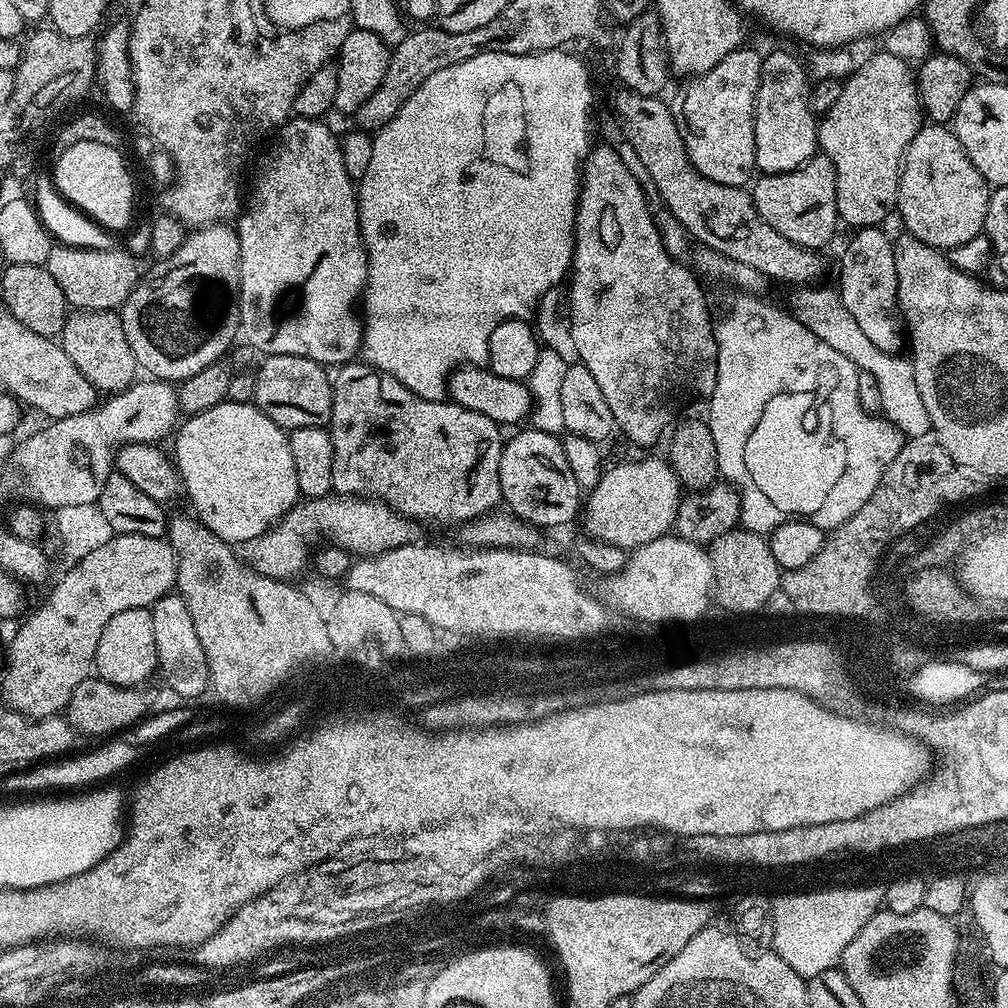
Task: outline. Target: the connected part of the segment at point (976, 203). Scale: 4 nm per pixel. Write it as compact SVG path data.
M931 122L920 127L904 155L896 195L895 211L898 216L900 212L907 235L941 250L962 246L984 232L989 195L990 185L978 174L951 127Z

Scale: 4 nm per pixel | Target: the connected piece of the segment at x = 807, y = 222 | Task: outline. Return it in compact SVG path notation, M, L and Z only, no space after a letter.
M817 154L801 168L789 172L769 172L759 178L761 180L757 179L750 188L754 206L758 214L762 214L762 218L770 222L778 234L782 234L782 238L790 238L790 242L803 248L817 250L831 242L840 215L836 201L836 171L828 156Z

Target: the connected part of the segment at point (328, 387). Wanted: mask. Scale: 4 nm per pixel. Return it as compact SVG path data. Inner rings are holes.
M278 354L264 356L256 377L254 403L277 426L285 430L314 426L323 428L332 423L332 381L325 365L315 364L310 358Z

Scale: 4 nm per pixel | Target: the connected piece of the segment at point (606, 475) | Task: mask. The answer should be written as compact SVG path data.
M667 459L632 460L629 464L616 464L613 468L612 465L605 467L598 486L594 486L587 493L586 503L582 508L584 528L588 531L585 533L599 540L601 544L613 544L617 550L631 550L644 544L652 544L673 531L681 499L681 482Z

